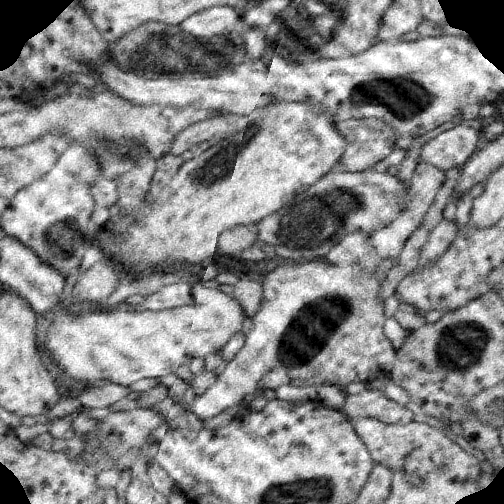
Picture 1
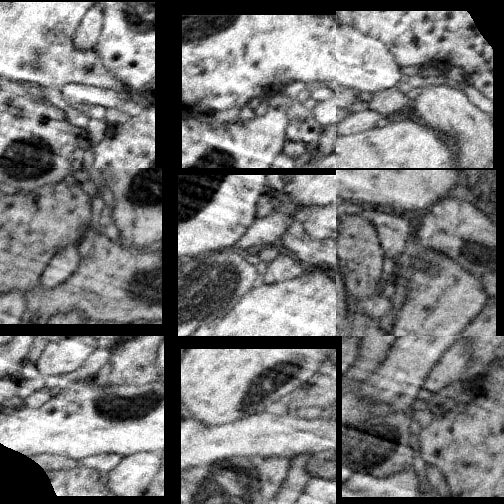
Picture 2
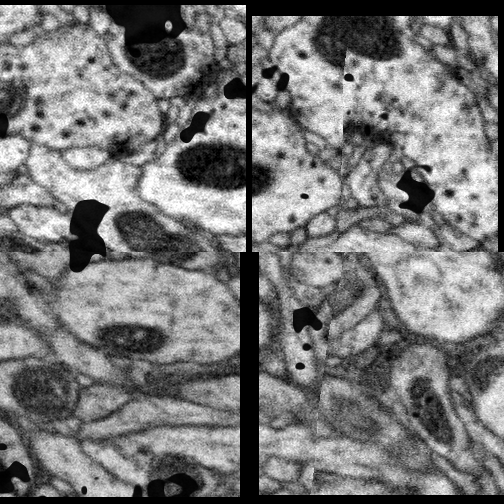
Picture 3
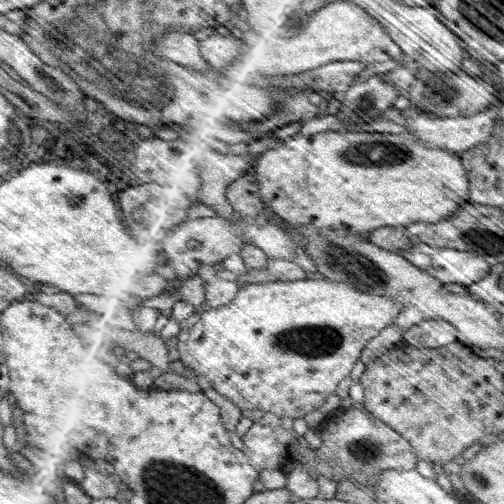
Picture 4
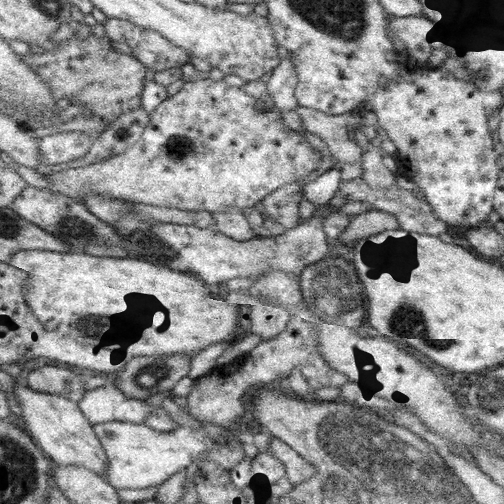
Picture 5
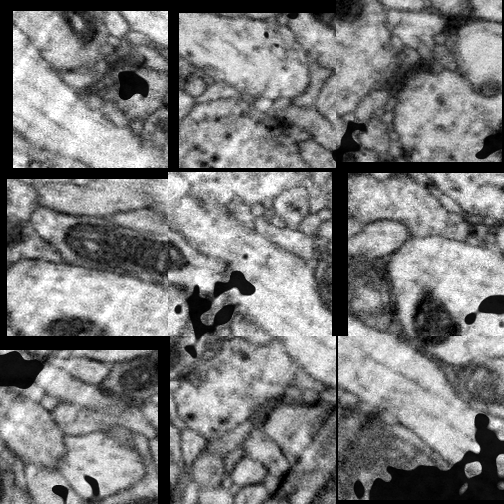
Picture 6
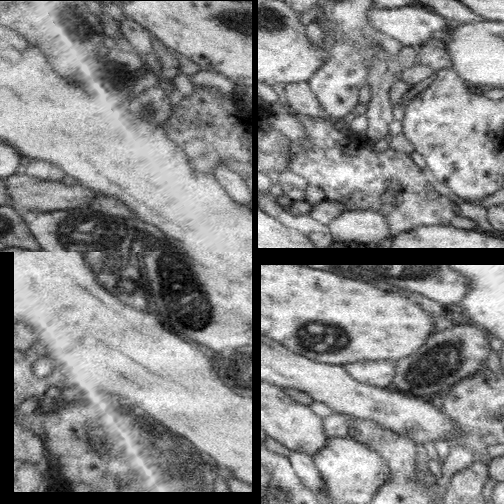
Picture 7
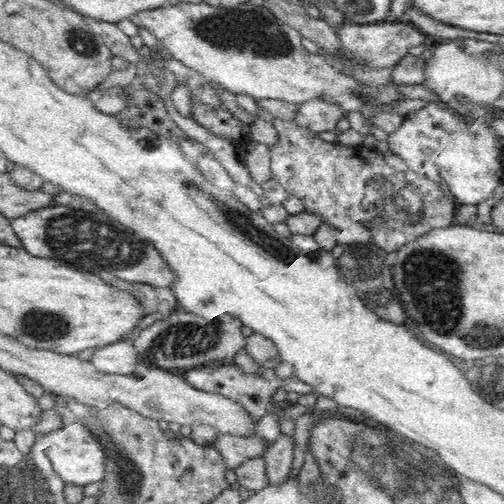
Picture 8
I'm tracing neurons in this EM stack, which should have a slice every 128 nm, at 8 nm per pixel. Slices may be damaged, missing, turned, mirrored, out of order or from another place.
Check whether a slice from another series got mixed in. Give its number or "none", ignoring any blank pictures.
none

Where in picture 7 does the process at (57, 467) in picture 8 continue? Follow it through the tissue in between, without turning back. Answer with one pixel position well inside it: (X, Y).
(352, 473)

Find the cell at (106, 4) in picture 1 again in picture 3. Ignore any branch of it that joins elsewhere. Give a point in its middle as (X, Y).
(61, 456)

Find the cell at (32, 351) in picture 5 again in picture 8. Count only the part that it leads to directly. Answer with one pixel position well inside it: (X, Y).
(120, 358)

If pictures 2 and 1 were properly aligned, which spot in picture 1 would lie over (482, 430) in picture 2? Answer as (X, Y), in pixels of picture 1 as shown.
(40, 59)

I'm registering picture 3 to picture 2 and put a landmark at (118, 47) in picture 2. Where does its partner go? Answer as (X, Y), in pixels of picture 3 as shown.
(307, 48)

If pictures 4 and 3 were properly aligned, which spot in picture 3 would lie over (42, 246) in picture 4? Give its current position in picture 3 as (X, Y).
(464, 266)

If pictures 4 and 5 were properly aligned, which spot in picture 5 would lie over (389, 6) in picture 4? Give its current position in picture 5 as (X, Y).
(105, 478)

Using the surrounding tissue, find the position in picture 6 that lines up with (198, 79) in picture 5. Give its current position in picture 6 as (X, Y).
(222, 94)

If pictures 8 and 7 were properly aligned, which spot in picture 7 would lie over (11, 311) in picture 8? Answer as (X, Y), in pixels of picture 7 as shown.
(281, 322)

